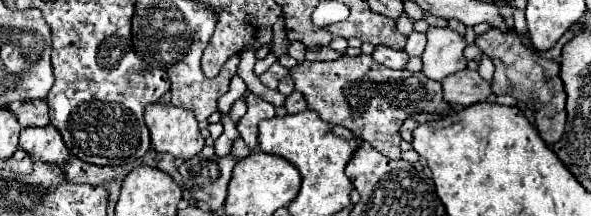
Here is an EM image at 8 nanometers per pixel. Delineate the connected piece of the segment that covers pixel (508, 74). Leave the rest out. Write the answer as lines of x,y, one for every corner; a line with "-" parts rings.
491,28
489,32
477,36
477,46
483,54
487,54
491,58
491,62
495,64
495,76
493,76
493,92
495,94
509,94
519,102
527,102
533,100
535,102
535,126
539,128
541,138
545,140
545,144
553,146
561,140
563,132
565,132
565,118
567,118
567,110
565,110
565,86
563,80
559,76
559,62
537,56
535,52
531,52
527,46
521,44
519,36
515,32
501,32

